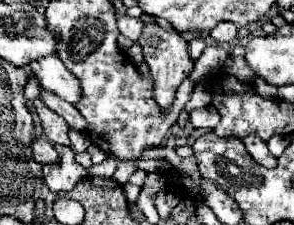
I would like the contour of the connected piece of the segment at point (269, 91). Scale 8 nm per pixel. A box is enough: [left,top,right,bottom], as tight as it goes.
[253,78,277,98]

